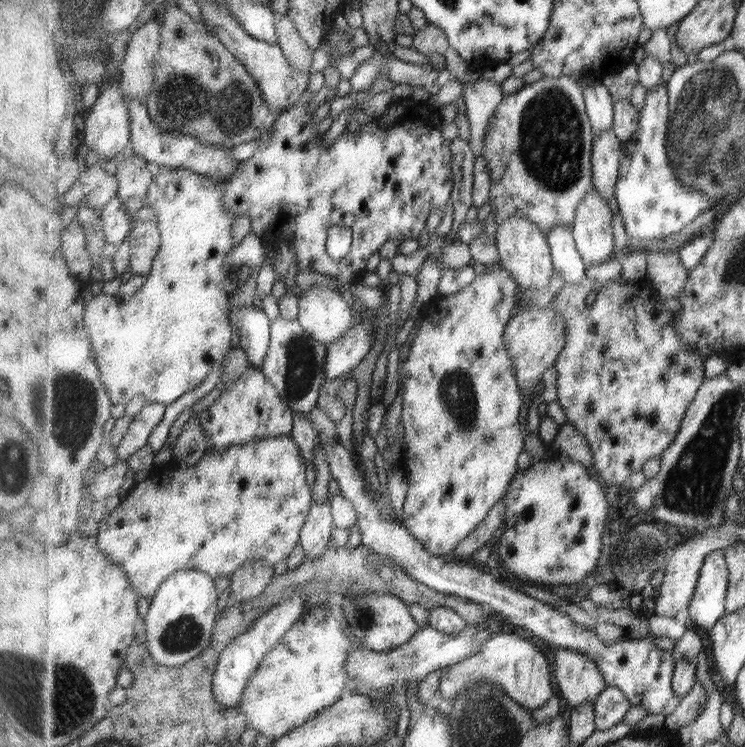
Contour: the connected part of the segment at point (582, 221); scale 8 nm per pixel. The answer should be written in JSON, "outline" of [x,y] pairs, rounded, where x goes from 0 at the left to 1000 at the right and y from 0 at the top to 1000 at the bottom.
{"outline":[[[801,254],[788,258],[785,268],[774,280],[769,308],[776,335],[785,349],[804,353],[827,344],[823,340],[823,281]]]}

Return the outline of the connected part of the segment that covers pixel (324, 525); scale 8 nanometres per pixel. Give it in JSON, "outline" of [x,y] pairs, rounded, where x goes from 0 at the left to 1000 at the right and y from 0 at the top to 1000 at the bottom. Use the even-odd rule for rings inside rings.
{"outline":[[[444,667],[421,671],[412,699],[404,712],[403,728],[408,747],[428,746],[443,732],[446,714],[451,710],[447,696]]]}

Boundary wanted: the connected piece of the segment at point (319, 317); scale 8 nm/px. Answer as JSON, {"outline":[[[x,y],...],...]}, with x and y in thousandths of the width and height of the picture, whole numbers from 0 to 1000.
{"outline":[[[430,382],[403,395],[400,428],[420,454],[440,462],[475,439],[475,416],[456,391]]]}

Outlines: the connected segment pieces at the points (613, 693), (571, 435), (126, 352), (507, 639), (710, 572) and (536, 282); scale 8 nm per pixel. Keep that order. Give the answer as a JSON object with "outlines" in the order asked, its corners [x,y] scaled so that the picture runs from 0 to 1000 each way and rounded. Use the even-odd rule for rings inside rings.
{"outlines":[[[[816,918],[807,932],[797,940],[800,956],[800,975],[804,979],[826,973],[842,959],[848,940],[839,932],[839,928],[828,920]]],[[[757,565],[744,584],[740,600],[766,616],[774,616],[785,624],[795,625],[796,612],[792,597],[780,578],[766,568]]],[[[212,225],[207,229],[207,240],[200,250],[197,261],[200,272],[197,276],[204,278],[207,288],[211,292],[212,304],[215,305],[215,313],[217,319],[217,329],[215,331],[212,343],[209,344],[205,360],[200,364],[197,376],[191,384],[191,388],[179,396],[176,402],[164,404],[162,408],[156,406],[154,396],[144,394],[133,394],[128,398],[117,396],[117,423],[114,434],[117,436],[117,444],[119,450],[123,450],[123,463],[126,479],[130,482],[130,487],[134,491],[136,510],[140,513],[141,521],[150,533],[152,541],[164,541],[169,546],[173,539],[179,537],[179,533],[184,530],[195,530],[200,539],[216,539],[230,541],[239,533],[243,533],[250,525],[258,523],[264,519],[283,501],[283,493],[289,493],[293,487],[301,487],[302,479],[313,465],[313,439],[311,439],[311,407],[309,402],[309,394],[305,394],[302,383],[305,383],[305,372],[307,372],[309,364],[317,365],[318,363],[303,363],[303,352],[309,345],[309,341],[322,329],[323,324],[315,324],[313,321],[313,303],[315,303],[315,285],[307,282],[302,277],[302,256],[297,253],[297,245],[283,240],[282,234],[274,234],[246,225]]],[[[670,842],[634,881],[595,896],[589,930],[597,936],[611,936],[638,917],[662,916],[675,920],[699,945],[719,950],[723,945],[732,945],[742,929],[748,930],[746,924],[742,924],[740,900],[742,892],[734,876],[723,870],[715,857],[710,857],[710,849],[697,842]]],[[[972,735],[957,738],[941,760],[936,790],[925,814],[930,835],[954,843],[974,822],[979,759]]],[[[689,288],[678,293],[667,309],[666,327],[671,339],[671,349],[693,372],[698,380],[698,390],[710,387],[725,388],[734,384],[742,372],[741,331],[737,328],[736,313],[713,296],[707,288]]]]}

